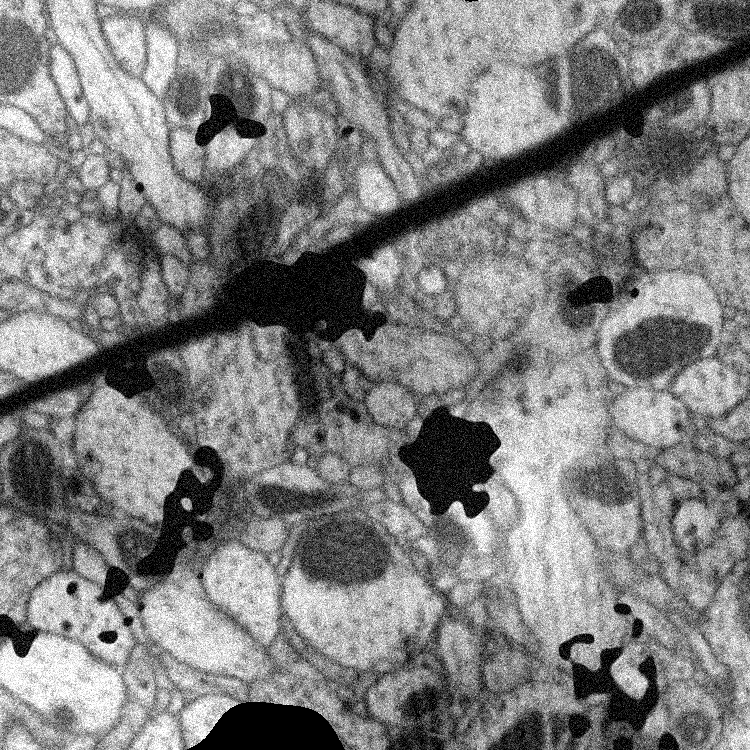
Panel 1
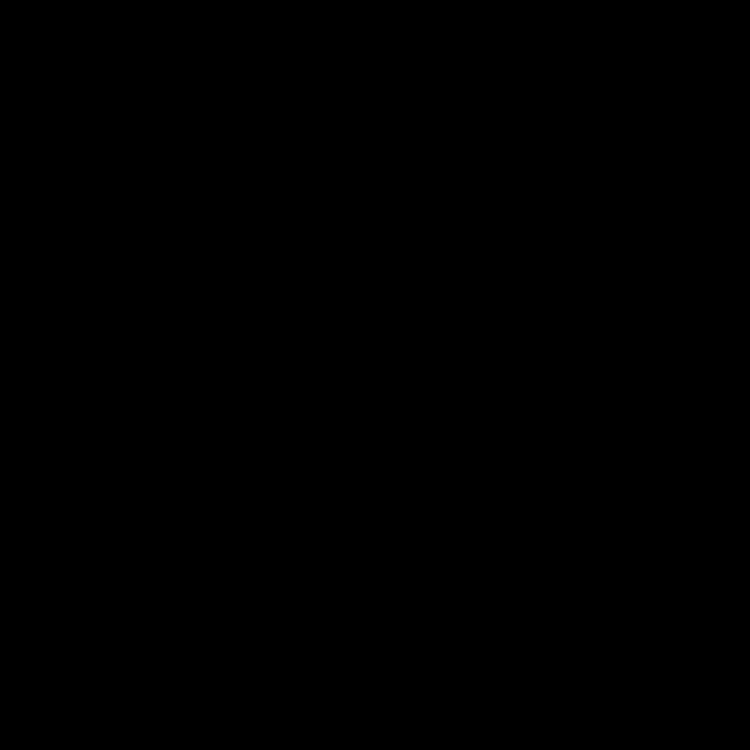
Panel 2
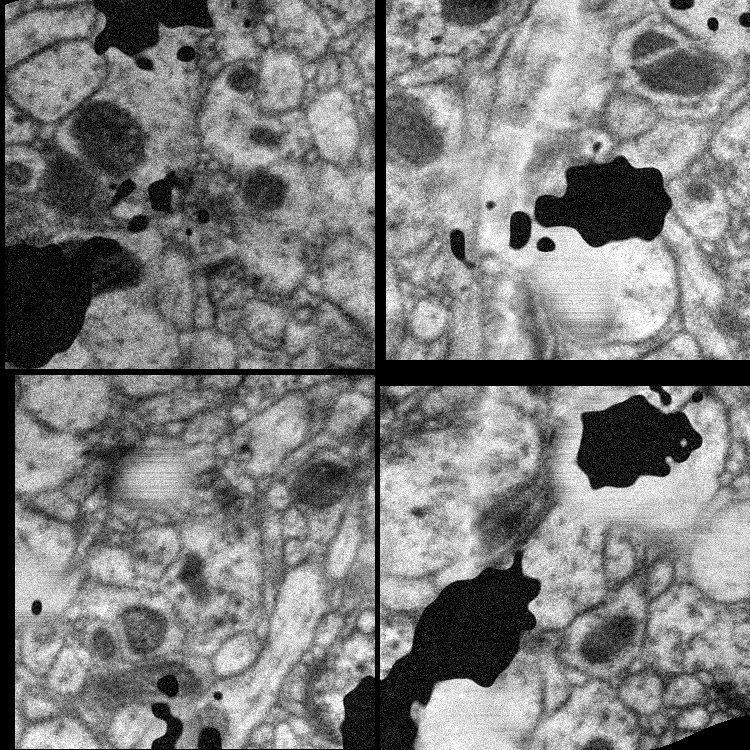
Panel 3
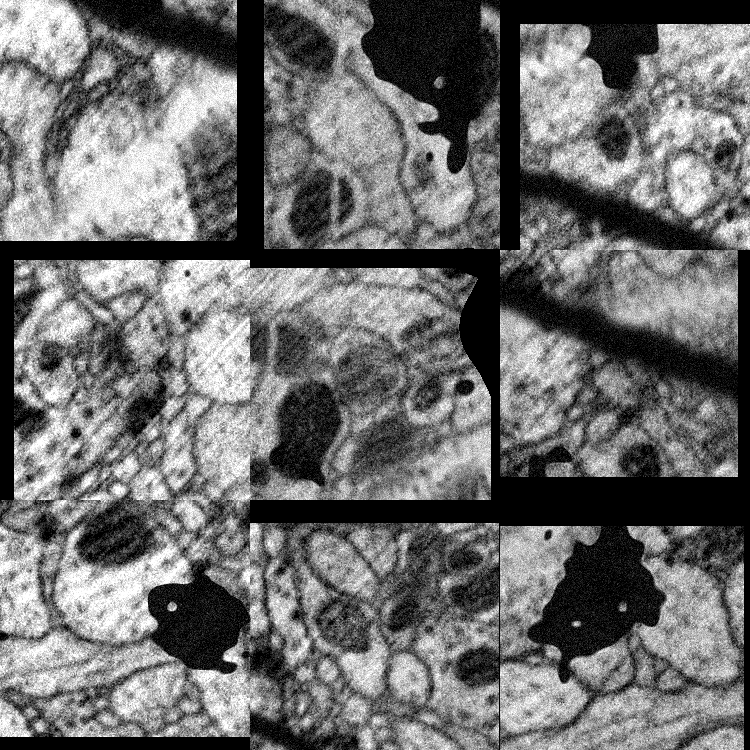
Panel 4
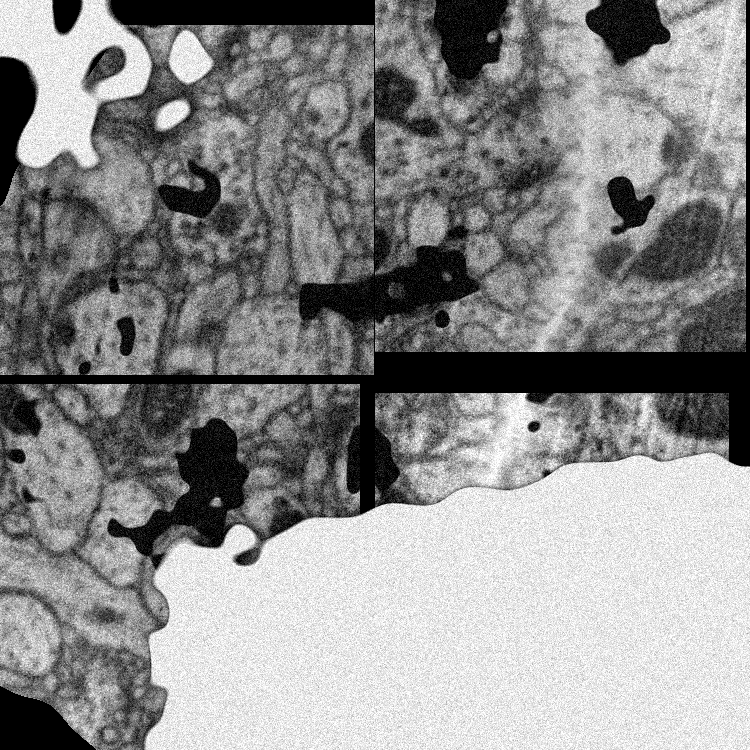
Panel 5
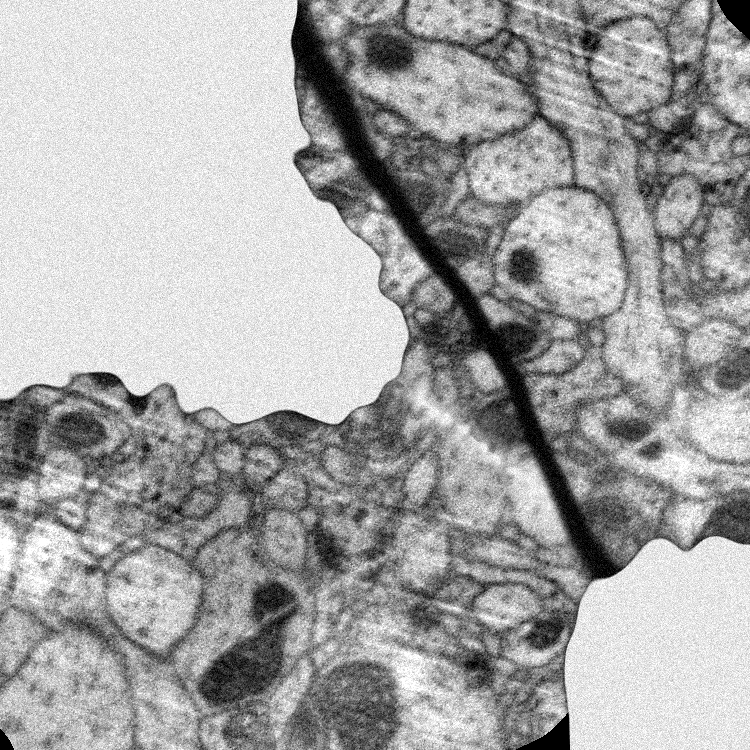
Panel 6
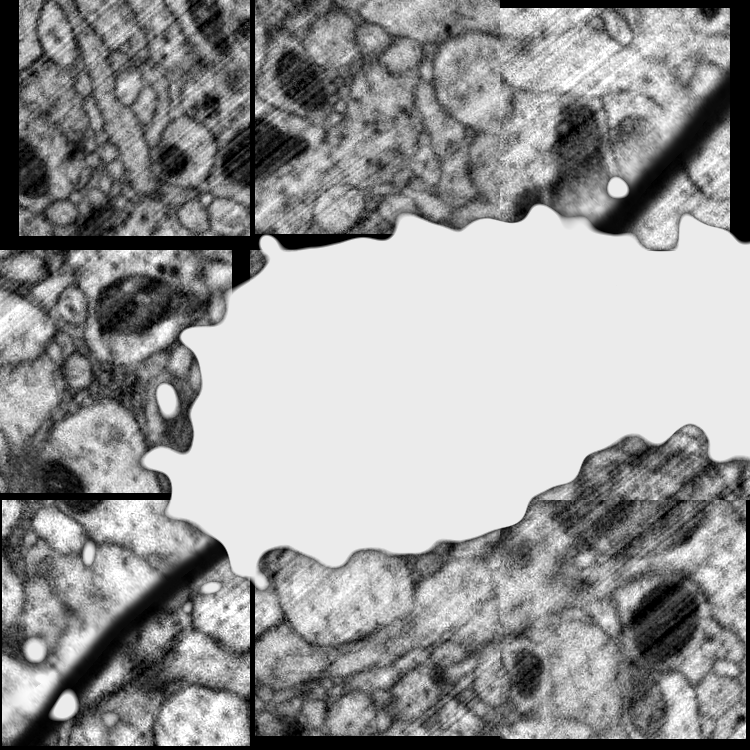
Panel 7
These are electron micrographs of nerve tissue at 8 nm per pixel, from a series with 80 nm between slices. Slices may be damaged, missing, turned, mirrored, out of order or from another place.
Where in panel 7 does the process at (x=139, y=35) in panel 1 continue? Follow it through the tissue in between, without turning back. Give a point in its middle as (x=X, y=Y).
(x=101, y=6)

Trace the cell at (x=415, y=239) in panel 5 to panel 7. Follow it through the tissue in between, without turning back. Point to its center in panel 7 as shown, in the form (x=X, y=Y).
(x=336, y=211)

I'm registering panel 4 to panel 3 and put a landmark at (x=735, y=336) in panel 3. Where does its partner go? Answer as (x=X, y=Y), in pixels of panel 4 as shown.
(x=24, y=676)

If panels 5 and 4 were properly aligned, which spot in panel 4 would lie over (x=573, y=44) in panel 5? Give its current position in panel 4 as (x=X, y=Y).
(x=118, y=271)

